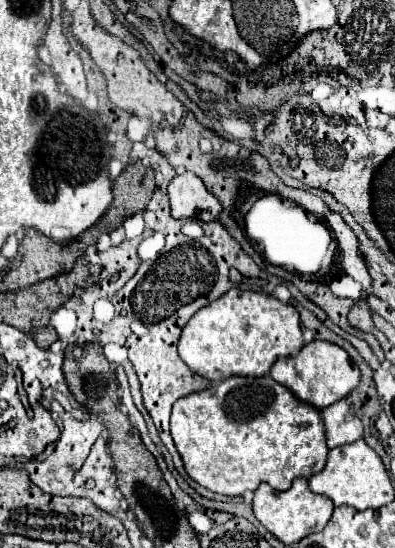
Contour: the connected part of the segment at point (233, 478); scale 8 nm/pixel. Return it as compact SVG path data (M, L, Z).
M270 374L258 378L230 376L222 380L220 386L206 388L202 392L176 400L176 404L172 406L170 432L184 460L188 476L200 486L226 496L242 496L246 490L254 492L262 482L270 484L274 490L286 490L290 488L294 478L310 478L318 474L324 468L328 454L320 410L310 408L310 404L296 398Z

